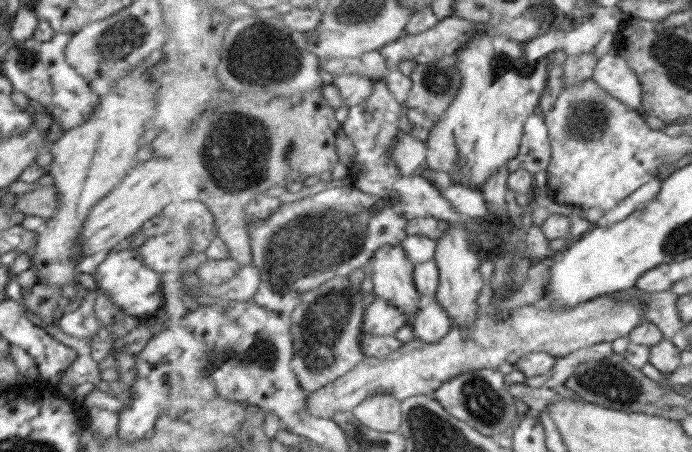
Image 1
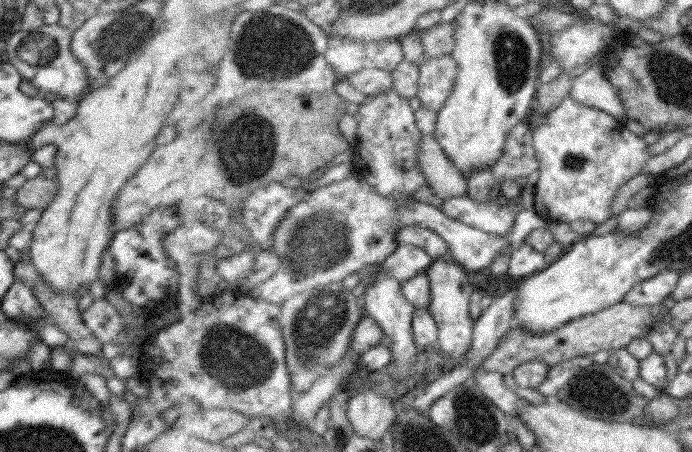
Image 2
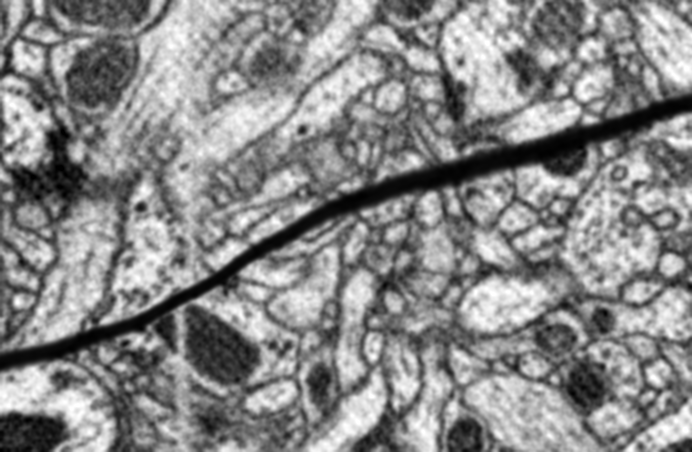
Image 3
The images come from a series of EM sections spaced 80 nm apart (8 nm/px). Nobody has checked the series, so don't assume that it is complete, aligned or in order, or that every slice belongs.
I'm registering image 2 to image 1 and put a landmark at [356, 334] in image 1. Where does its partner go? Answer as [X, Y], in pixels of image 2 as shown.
[345, 344]

